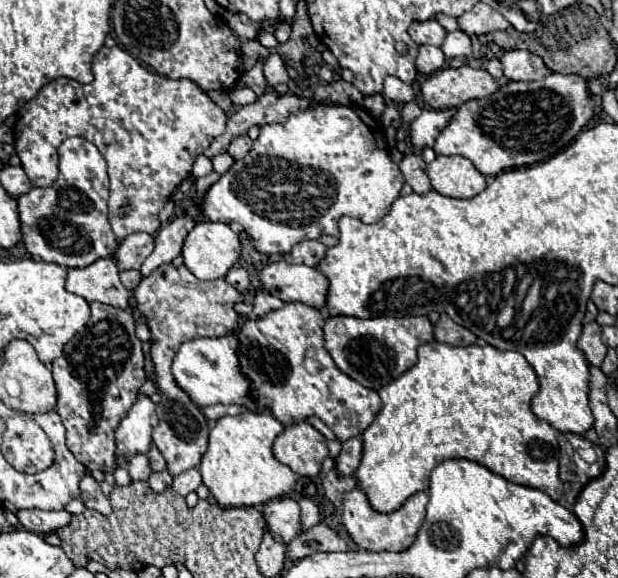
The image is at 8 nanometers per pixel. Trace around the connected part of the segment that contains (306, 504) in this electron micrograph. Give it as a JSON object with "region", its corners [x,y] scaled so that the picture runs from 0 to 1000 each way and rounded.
{"region":[[[487,862],[484,875],[487,875],[487,907],[490,907],[494,917],[500,917],[500,913],[506,913],[510,907],[519,903],[516,879],[500,862]]]}

